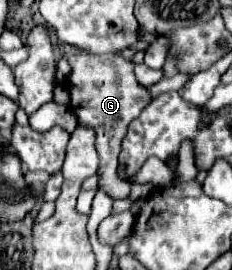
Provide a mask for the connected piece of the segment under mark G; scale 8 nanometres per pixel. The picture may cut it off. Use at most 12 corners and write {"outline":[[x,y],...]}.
{"outline":[[117,54],[63,56],[71,110],[95,128],[99,186],[125,198],[121,140],[153,96]]}

